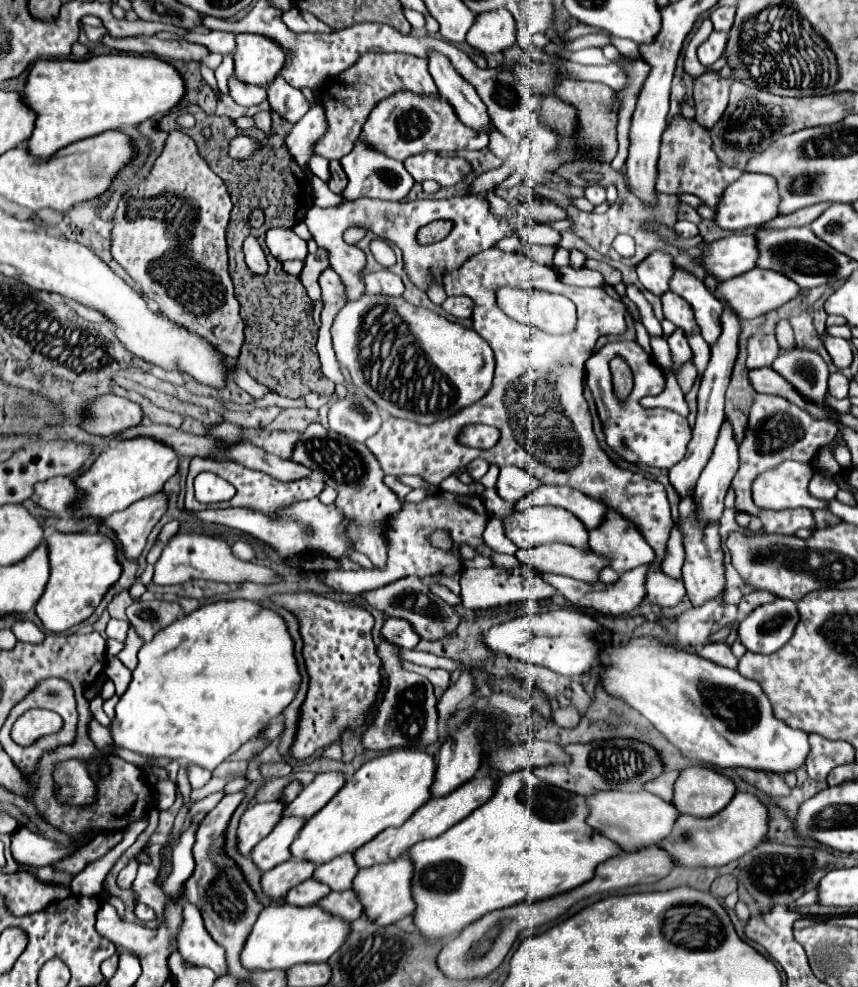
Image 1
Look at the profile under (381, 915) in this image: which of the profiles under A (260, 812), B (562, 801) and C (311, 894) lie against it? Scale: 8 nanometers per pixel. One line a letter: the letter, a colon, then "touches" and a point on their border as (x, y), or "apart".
A: apart
B: touches (411, 882)
C: apart

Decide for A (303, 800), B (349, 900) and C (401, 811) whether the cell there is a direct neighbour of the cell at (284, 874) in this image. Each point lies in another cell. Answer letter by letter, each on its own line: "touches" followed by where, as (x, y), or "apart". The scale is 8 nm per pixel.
A: apart
B: apart
C: touches (305, 859)

